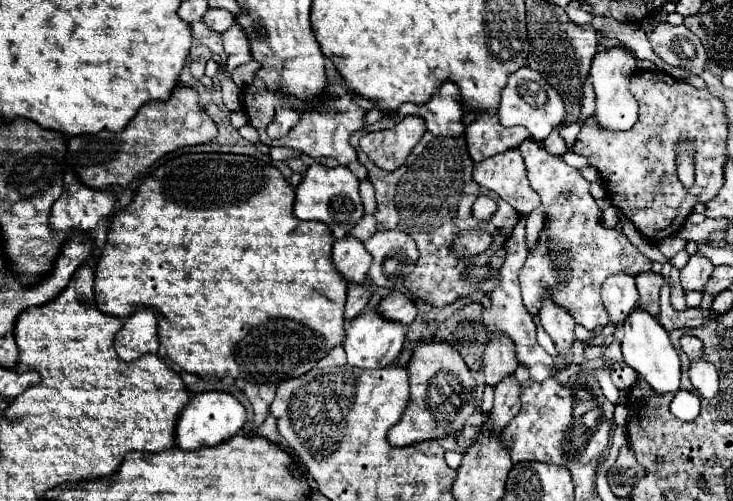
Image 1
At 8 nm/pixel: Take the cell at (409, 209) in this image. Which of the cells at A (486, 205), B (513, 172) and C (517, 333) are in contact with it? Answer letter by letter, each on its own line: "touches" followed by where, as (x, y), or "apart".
A: touches (491, 214)
B: touches (476, 182)
C: touches (511, 232)

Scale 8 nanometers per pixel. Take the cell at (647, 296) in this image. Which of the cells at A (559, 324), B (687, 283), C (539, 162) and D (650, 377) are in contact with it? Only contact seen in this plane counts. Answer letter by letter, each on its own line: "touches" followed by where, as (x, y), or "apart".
A: apart
B: apart
C: touches (643, 272)
D: touches (646, 312)

